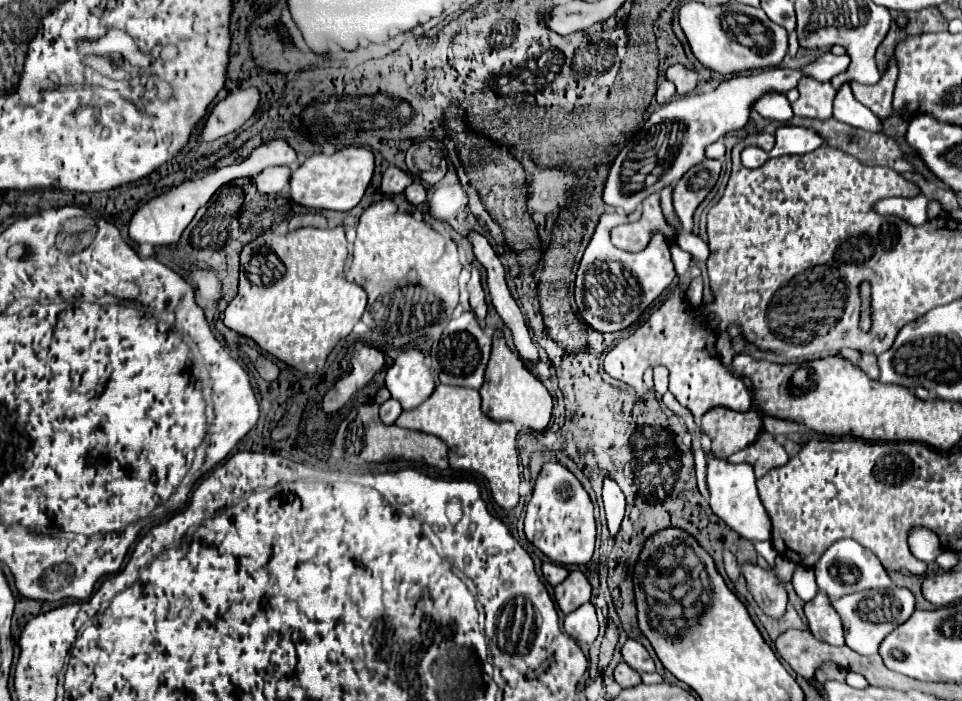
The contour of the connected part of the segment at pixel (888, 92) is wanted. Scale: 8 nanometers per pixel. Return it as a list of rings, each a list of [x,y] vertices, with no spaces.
[[[890,60],[888,70],[878,84],[862,86],[858,82],[852,82],[852,92],[858,102],[868,106],[878,118],[884,118],[884,116],[896,114],[896,112],[892,112],[892,106],[890,106],[894,84],[896,84],[896,62]]]

